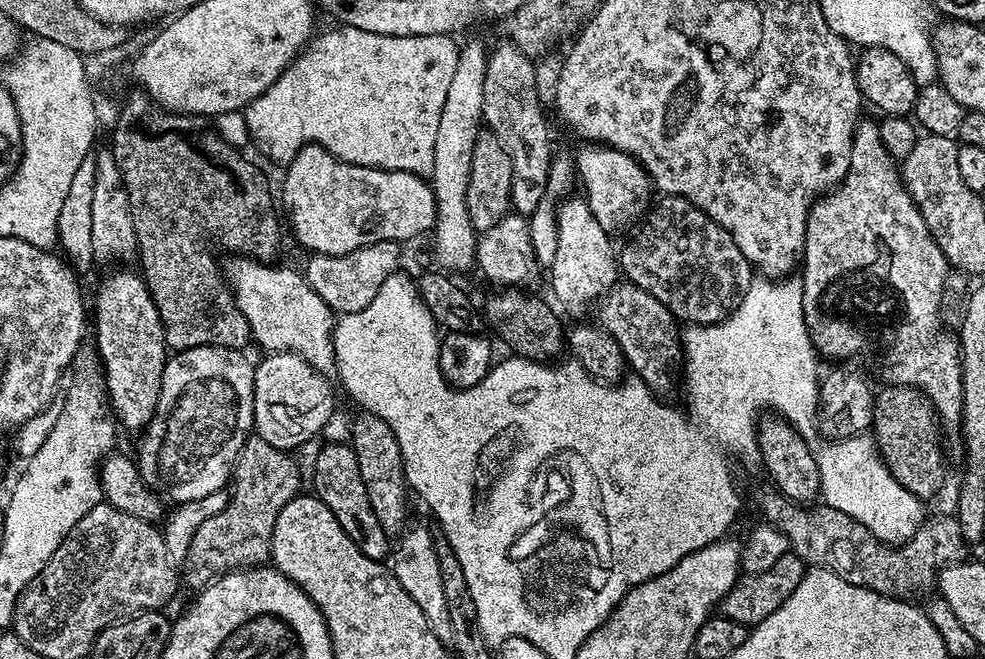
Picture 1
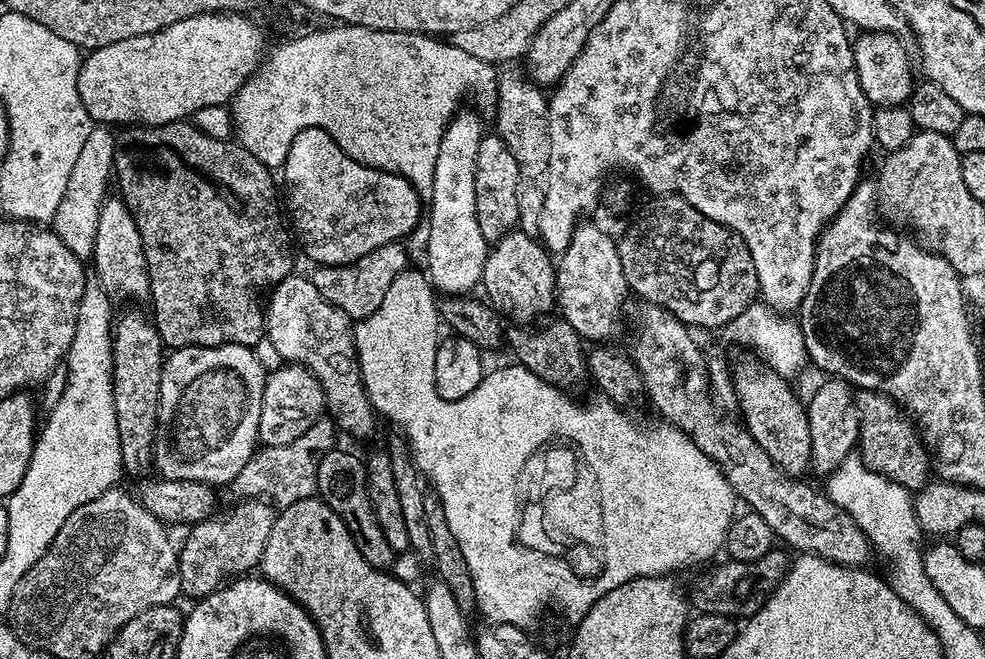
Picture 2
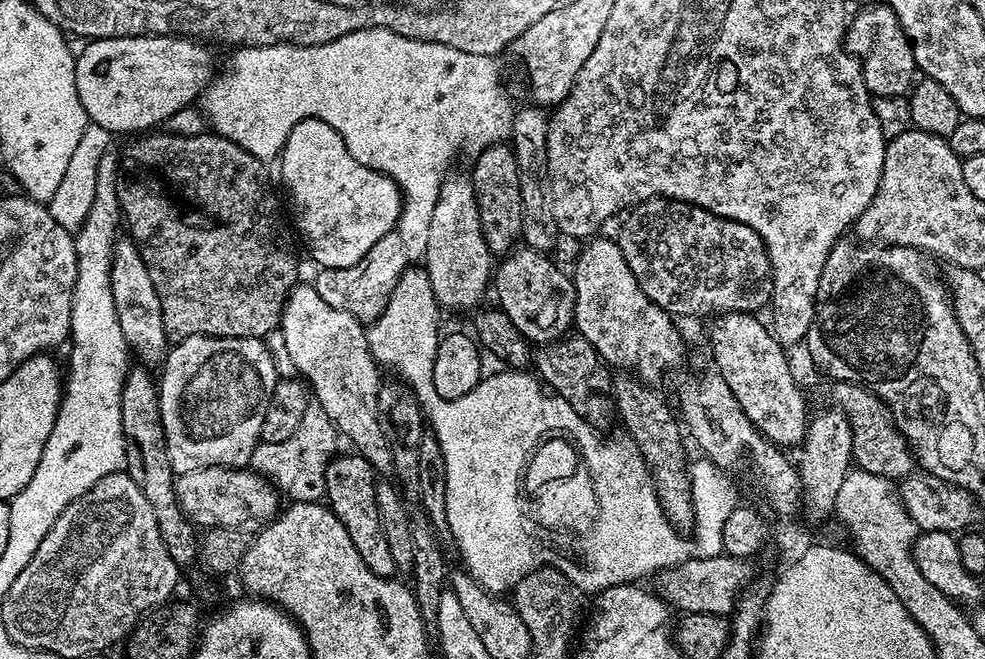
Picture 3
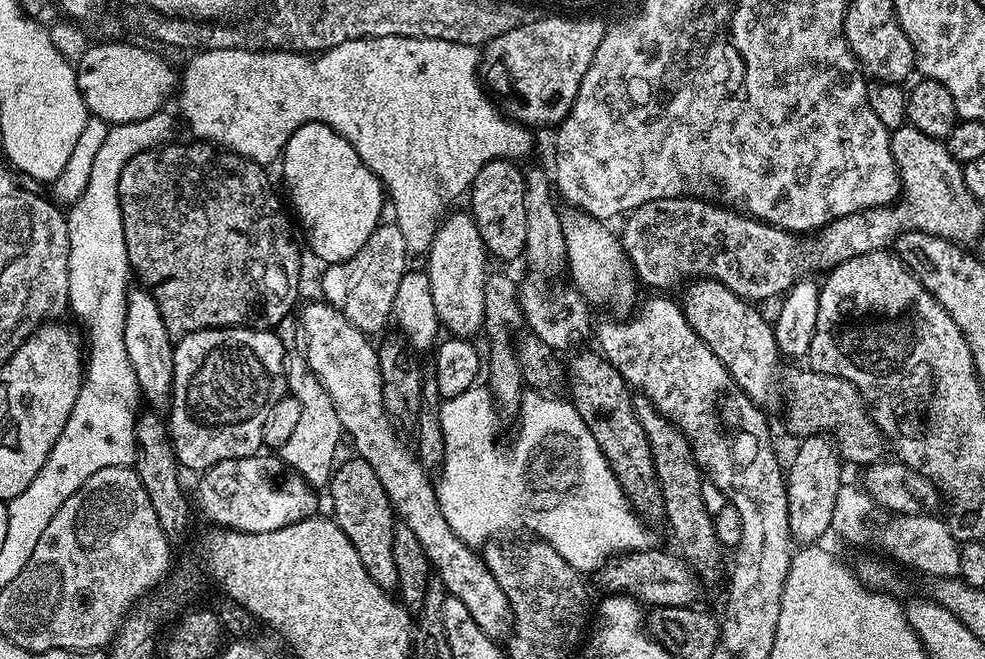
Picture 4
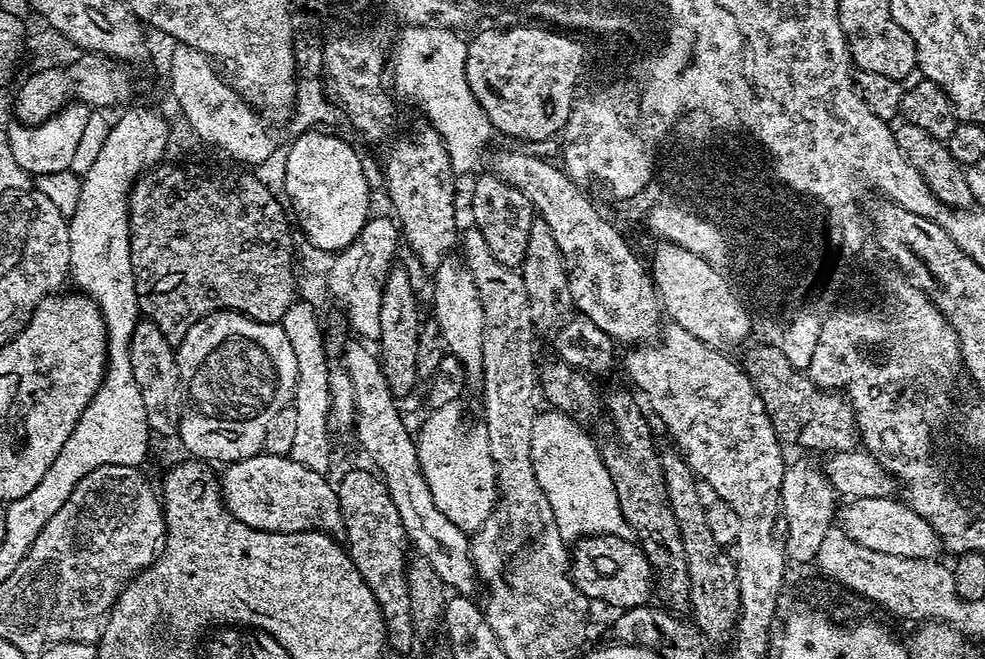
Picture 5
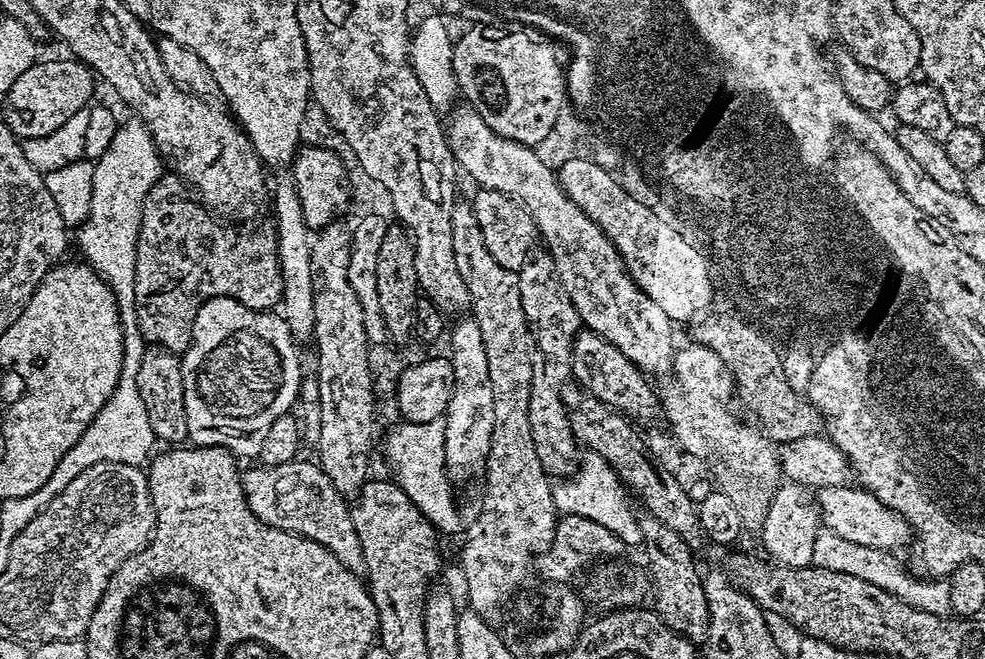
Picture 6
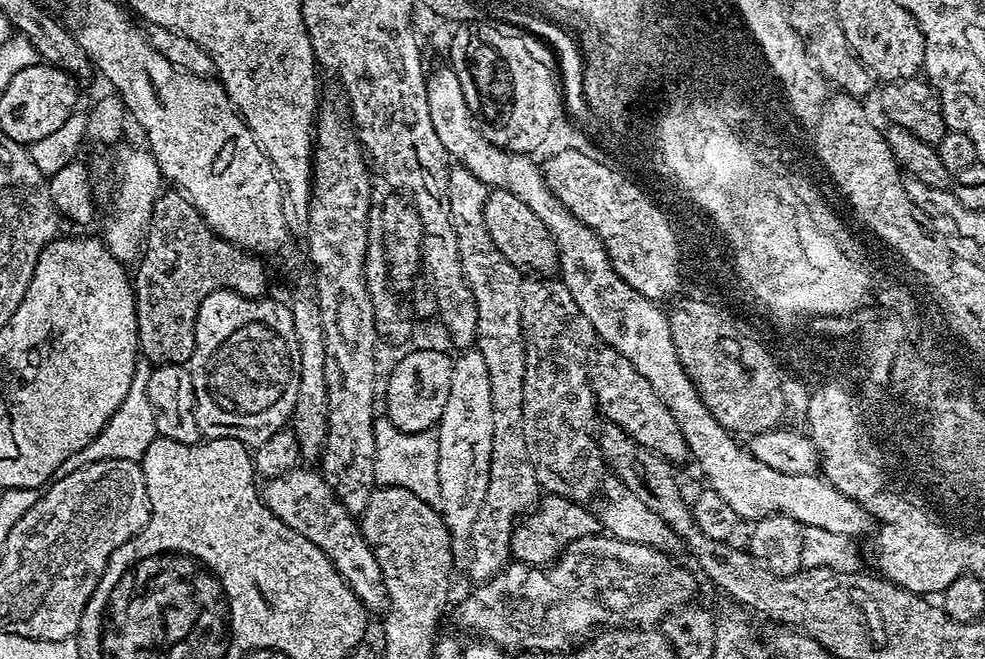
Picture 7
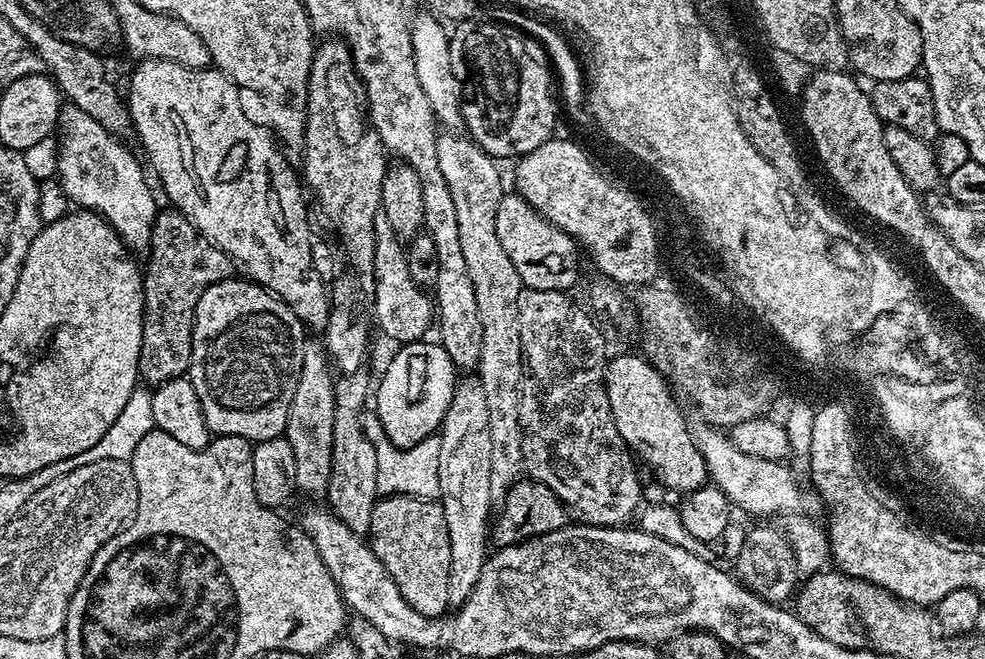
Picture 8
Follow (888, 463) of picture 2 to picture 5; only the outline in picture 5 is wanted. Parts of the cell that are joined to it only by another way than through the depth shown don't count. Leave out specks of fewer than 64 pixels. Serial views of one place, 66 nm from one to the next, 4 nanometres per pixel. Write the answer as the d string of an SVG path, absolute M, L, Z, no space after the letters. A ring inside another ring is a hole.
M775 343L760 344L757 348L750 349L748 357L742 360L742 367L766 406L766 414L781 445L801 444L804 448L817 448L818 451L824 452L823 454L850 452L857 447L856 415L852 413L852 405L839 391L819 388L801 369L790 366L786 354L782 354L782 350Z

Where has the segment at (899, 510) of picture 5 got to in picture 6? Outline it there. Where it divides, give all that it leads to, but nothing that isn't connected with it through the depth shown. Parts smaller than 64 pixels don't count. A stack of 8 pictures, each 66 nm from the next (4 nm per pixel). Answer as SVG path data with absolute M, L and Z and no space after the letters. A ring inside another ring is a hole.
M859 486L821 488L819 489L818 496L820 496L818 511L823 527L834 530L834 534L838 534L838 538L847 538L850 542L858 542L858 546L874 546L875 548L900 550L900 547L907 542L908 534L910 536L909 524L904 520L903 516L886 507L882 502L878 502L878 498L874 498L874 494L866 491L865 488Z

